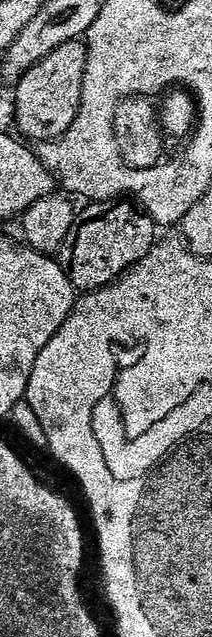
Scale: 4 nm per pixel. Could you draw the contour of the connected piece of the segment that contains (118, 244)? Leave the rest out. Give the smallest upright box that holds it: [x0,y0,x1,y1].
[60,201,156,291]

